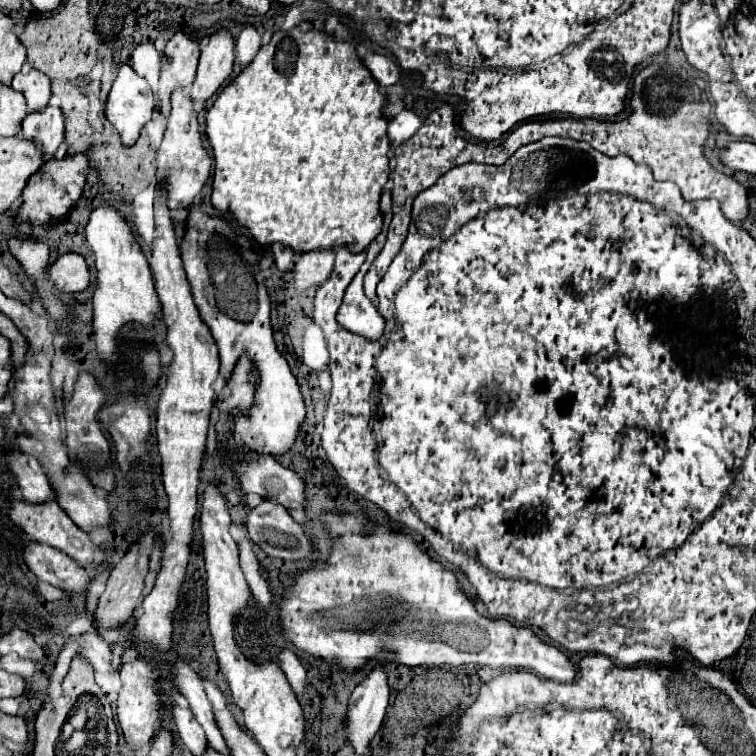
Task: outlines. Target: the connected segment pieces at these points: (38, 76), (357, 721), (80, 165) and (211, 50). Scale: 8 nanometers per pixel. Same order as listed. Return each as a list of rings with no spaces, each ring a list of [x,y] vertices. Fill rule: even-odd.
[[[29,68],[29,70],[15,74],[11,86],[27,98],[29,110],[41,110],[41,106],[47,106],[47,102],[49,102],[51,80],[41,70]]]
[[[375,664],[375,668],[353,690],[347,706],[347,740],[355,752],[363,754],[369,748],[371,738],[381,728],[387,704],[387,670],[383,664]]]
[[[73,154],[73,156],[65,156],[61,160],[57,160],[57,158],[47,160],[43,164],[41,172],[31,176],[31,182],[23,190],[19,216],[23,220],[31,220],[33,226],[47,224],[47,222],[53,224],[53,222],[65,218],[69,214],[69,210],[75,206],[75,202],[83,194],[89,170],[91,170],[91,164],[89,164],[89,156],[87,154]]]
[[[219,28],[209,36],[207,44],[201,46],[197,76],[189,90],[191,98],[197,104],[203,104],[219,90],[219,86],[227,80],[227,76],[233,70],[233,60],[235,60],[235,38],[229,30]]]

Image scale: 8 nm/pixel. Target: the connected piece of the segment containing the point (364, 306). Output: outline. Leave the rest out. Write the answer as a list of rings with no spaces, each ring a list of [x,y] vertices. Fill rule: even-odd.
[[[385,190],[381,196],[381,210],[385,212],[385,226],[381,230],[381,234],[375,238],[375,242],[371,242],[371,246],[367,248],[367,260],[363,262],[361,270],[355,274],[355,278],[351,280],[351,284],[347,286],[345,298],[343,298],[343,306],[337,312],[337,322],[355,332],[361,334],[365,338],[379,338],[383,336],[385,324],[387,320],[381,316],[381,312],[377,310],[377,306],[365,296],[363,292],[363,276],[369,270],[371,262],[377,258],[379,250],[383,248],[383,242],[387,238],[387,230],[391,224],[391,214],[393,214],[393,200],[391,200],[391,190]]]

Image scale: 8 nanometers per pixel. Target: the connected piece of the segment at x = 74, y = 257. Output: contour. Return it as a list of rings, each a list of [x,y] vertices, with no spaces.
[[[67,252],[51,264],[51,280],[57,288],[65,292],[81,292],[87,290],[91,282],[91,272],[81,254]]]

